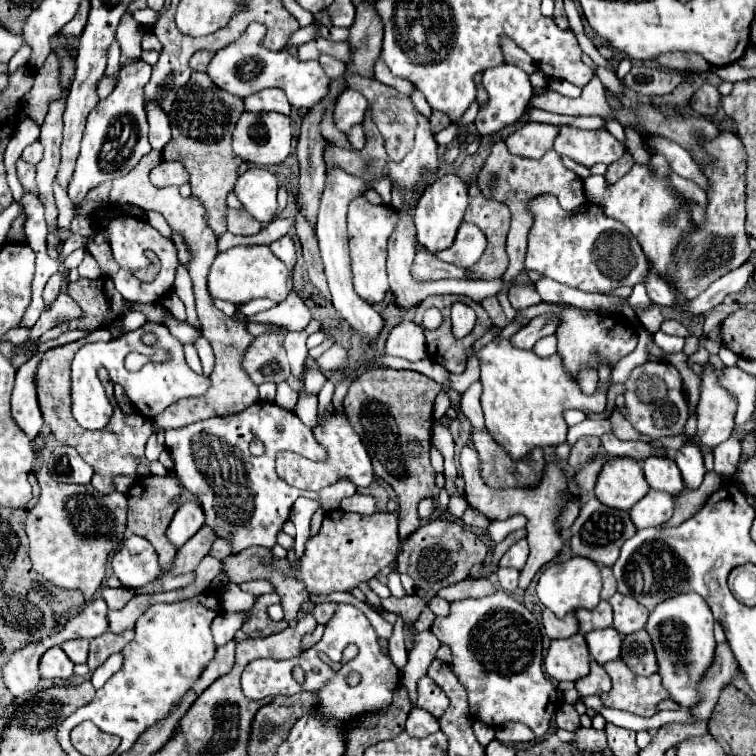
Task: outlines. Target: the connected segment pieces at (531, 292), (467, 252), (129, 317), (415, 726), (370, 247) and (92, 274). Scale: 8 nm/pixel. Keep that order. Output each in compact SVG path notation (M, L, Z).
M514 284L510 288L508 296L510 296L510 304L514 308L528 308L528 306L534 306L540 302L540 296L532 284Z
M462 222L454 244L448 250L436 254L436 258L454 266L474 266L486 250L486 236L474 224Z
M128 312L124 316L122 330L128 332L128 330L134 330L134 328L140 328L140 326L144 326L144 322L146 322L146 316L144 314L140 314L140 312Z
M414 706L408 714L408 720L406 720L406 730L408 734L412 734L414 738L424 738L432 732L438 732L440 726L438 726L438 720L432 718L432 714L428 714L426 710L420 710L418 706Z
M354 198L348 206L348 240L354 272L354 290L368 302L382 302L388 290L386 244L396 228L396 210L390 206L370 204L366 198Z
M86 250L86 256L84 256L82 264L78 266L78 272L80 272L80 276L86 276L86 278L100 278L102 276L102 270L98 266L98 262L88 254L88 250Z

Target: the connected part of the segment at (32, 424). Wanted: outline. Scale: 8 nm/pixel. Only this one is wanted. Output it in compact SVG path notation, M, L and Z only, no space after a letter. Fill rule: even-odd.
M34 354L18 368L16 386L12 392L12 416L16 424L30 436L30 440L34 440L44 426L36 394L38 364L40 364L40 354Z

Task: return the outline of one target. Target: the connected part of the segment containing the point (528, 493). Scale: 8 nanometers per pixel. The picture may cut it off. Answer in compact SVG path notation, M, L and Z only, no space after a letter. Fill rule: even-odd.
M464 446L460 452L460 470L462 470L462 478L466 482L466 500L470 506L478 508L480 512L484 512L484 516L488 516L490 520L506 520L514 514L524 514L528 518L526 530L528 530L528 538L530 538L530 558L524 566L524 570L520 572L520 588L524 590L530 580L534 578L534 574L540 570L542 564L550 562L560 550L562 550L562 538L554 526L554 520L560 514L560 492L566 490L566 476L560 470L558 462L546 464L544 470L544 478L538 484L538 488L534 490L502 490L502 492L492 492L480 478L480 470L478 470L478 452L474 448Z

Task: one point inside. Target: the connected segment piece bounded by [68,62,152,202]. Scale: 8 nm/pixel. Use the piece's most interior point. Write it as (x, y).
(112, 146)

